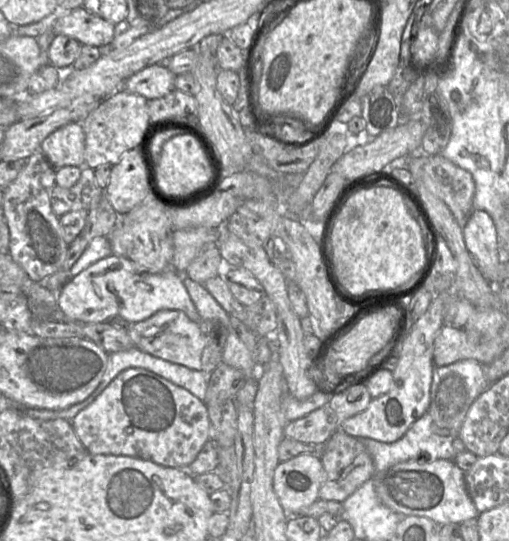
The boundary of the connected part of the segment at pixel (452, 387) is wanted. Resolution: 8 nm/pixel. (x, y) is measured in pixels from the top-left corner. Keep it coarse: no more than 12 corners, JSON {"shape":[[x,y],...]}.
{"shape":[[434,366],[429,409],[393,443],[358,438],[375,474],[453,460],[485,366]]}

